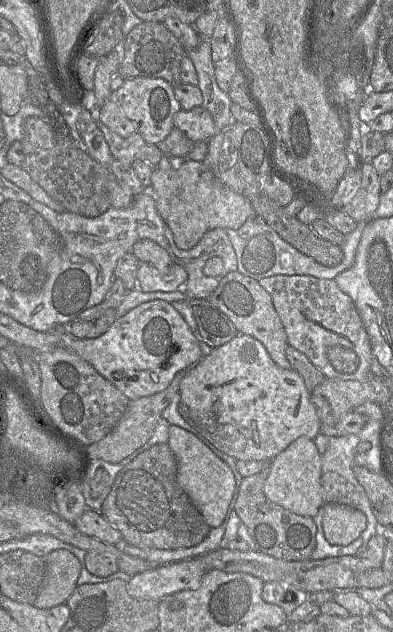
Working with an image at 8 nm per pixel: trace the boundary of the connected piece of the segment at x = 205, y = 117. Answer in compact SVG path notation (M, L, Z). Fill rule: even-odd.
M203 107L180 110L173 118L173 125L191 142L208 141L217 134L212 115Z

